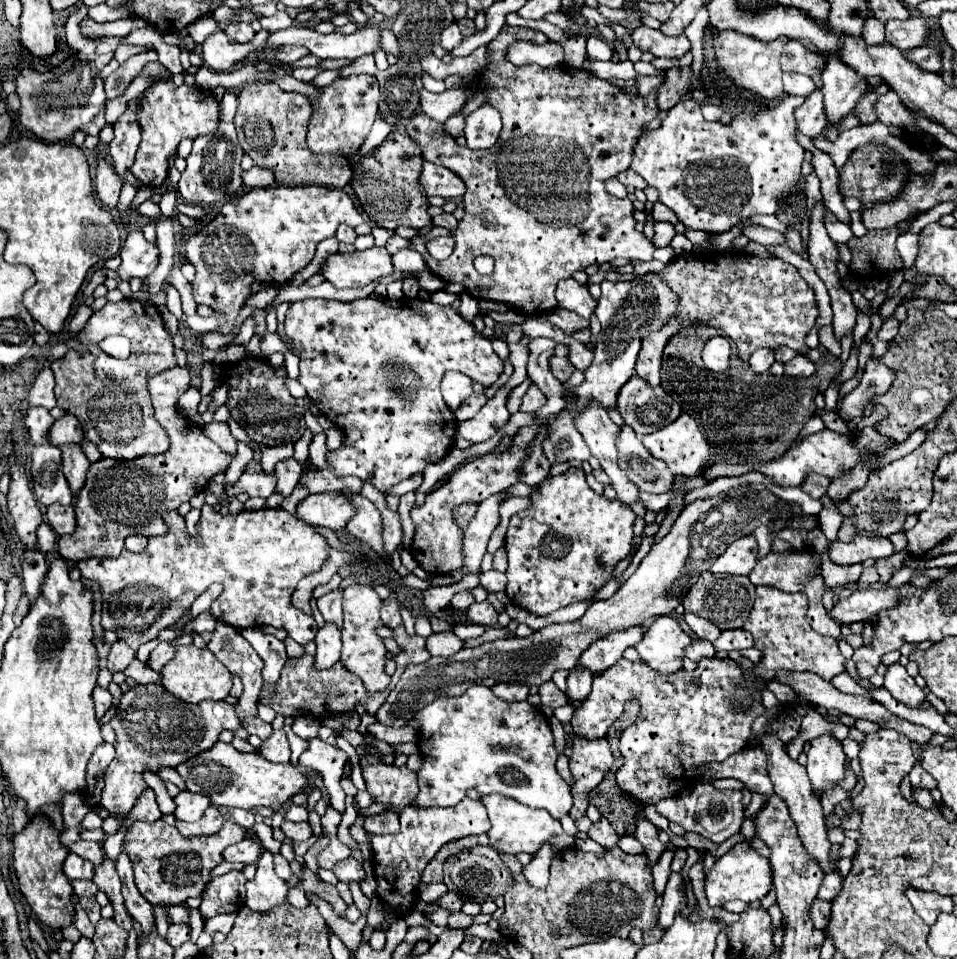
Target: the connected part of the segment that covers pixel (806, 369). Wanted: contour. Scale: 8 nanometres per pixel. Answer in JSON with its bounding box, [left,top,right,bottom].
[786,354,816,376]

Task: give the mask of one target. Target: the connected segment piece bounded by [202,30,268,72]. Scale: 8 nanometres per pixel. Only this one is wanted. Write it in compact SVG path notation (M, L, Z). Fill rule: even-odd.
M218 30L218 32L214 32L212 36L208 36L204 40L204 44L202 44L202 60L206 62L206 66L210 66L216 72L232 70L248 54L262 48L262 44L266 44L266 38L268 38L268 32L260 30L252 42L238 44L238 42L230 40L222 30Z

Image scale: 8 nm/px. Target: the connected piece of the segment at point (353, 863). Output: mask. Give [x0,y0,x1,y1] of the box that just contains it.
[334,858,366,884]

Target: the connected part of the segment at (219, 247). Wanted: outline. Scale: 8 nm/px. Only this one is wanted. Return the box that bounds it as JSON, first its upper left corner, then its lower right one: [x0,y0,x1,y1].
[184,185,362,336]

